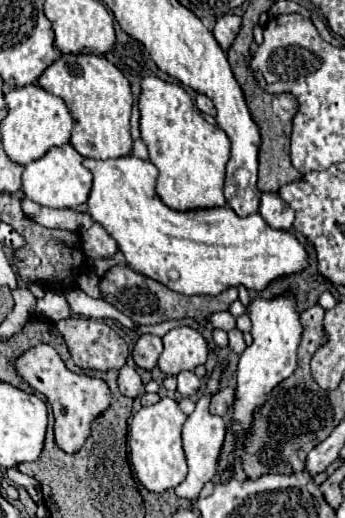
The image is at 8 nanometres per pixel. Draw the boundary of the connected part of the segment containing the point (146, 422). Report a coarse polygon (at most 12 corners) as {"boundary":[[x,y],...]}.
{"boundary":[[173,398],[135,412],[127,434],[149,492],[183,482],[187,462]]}

